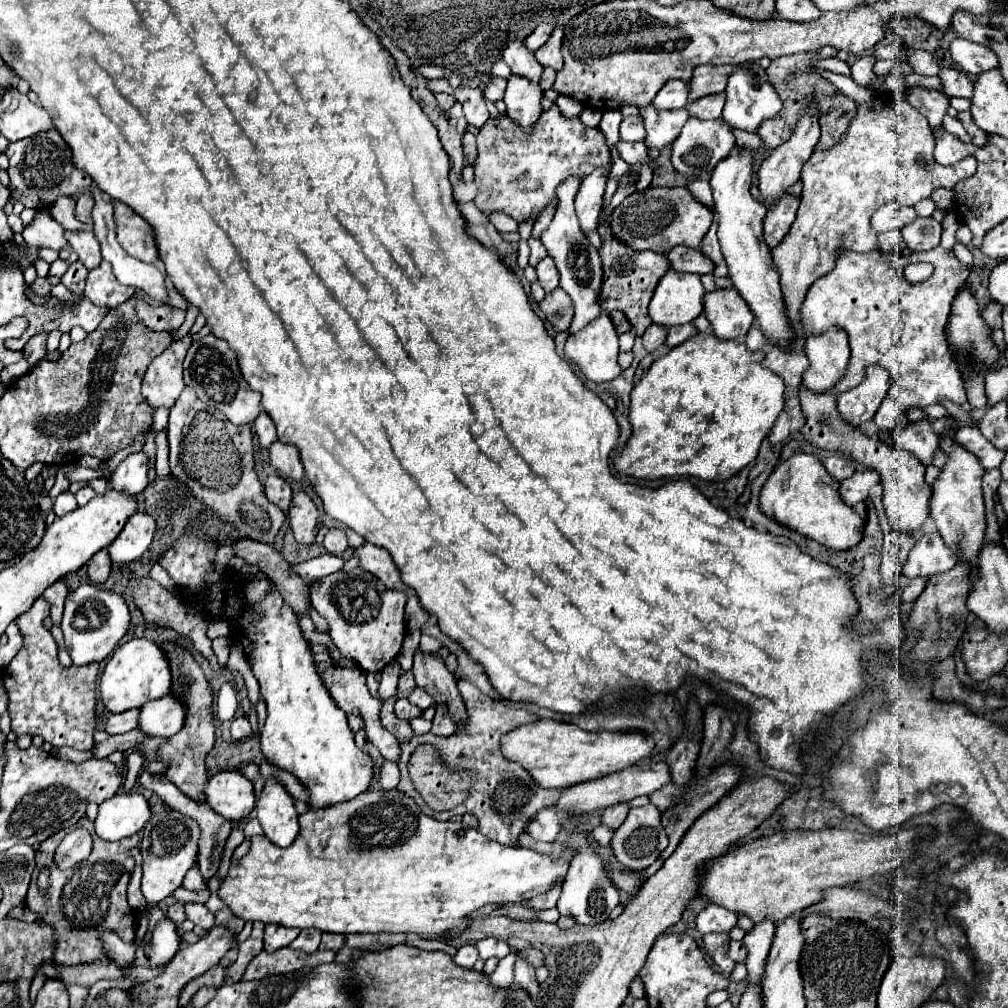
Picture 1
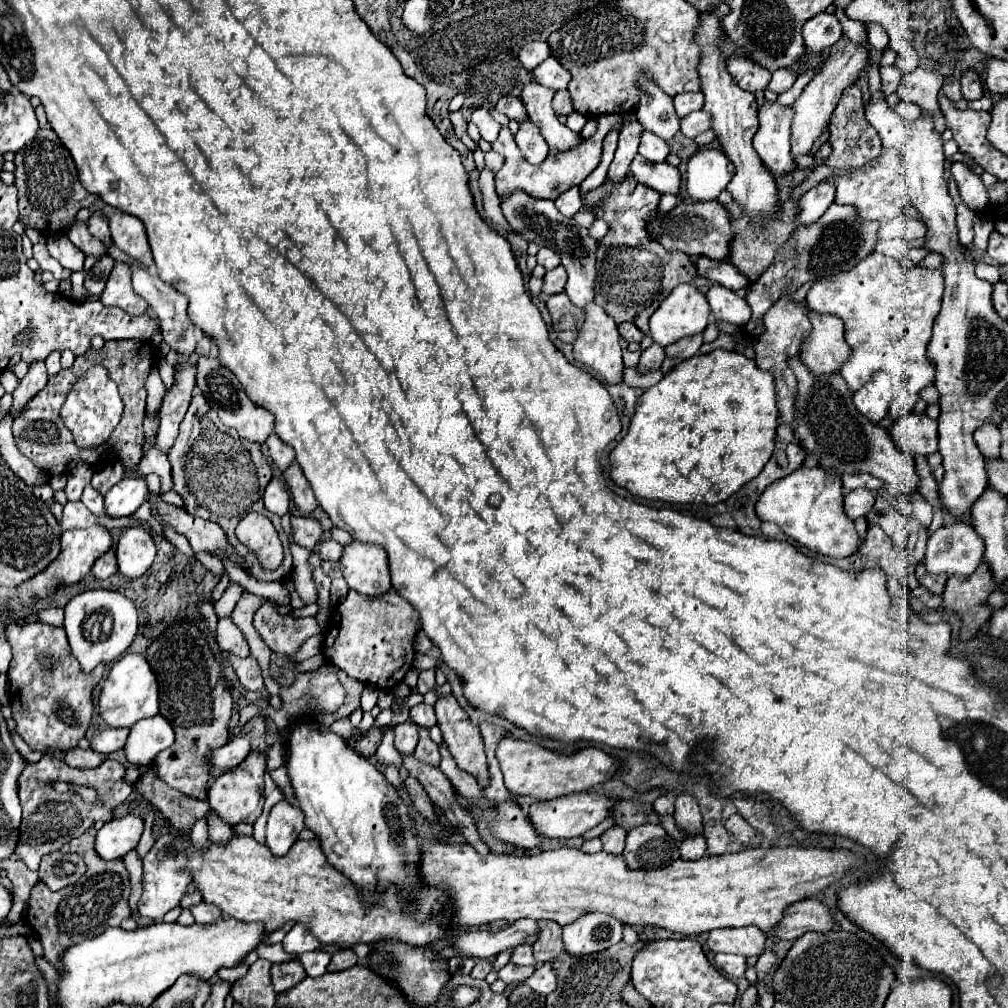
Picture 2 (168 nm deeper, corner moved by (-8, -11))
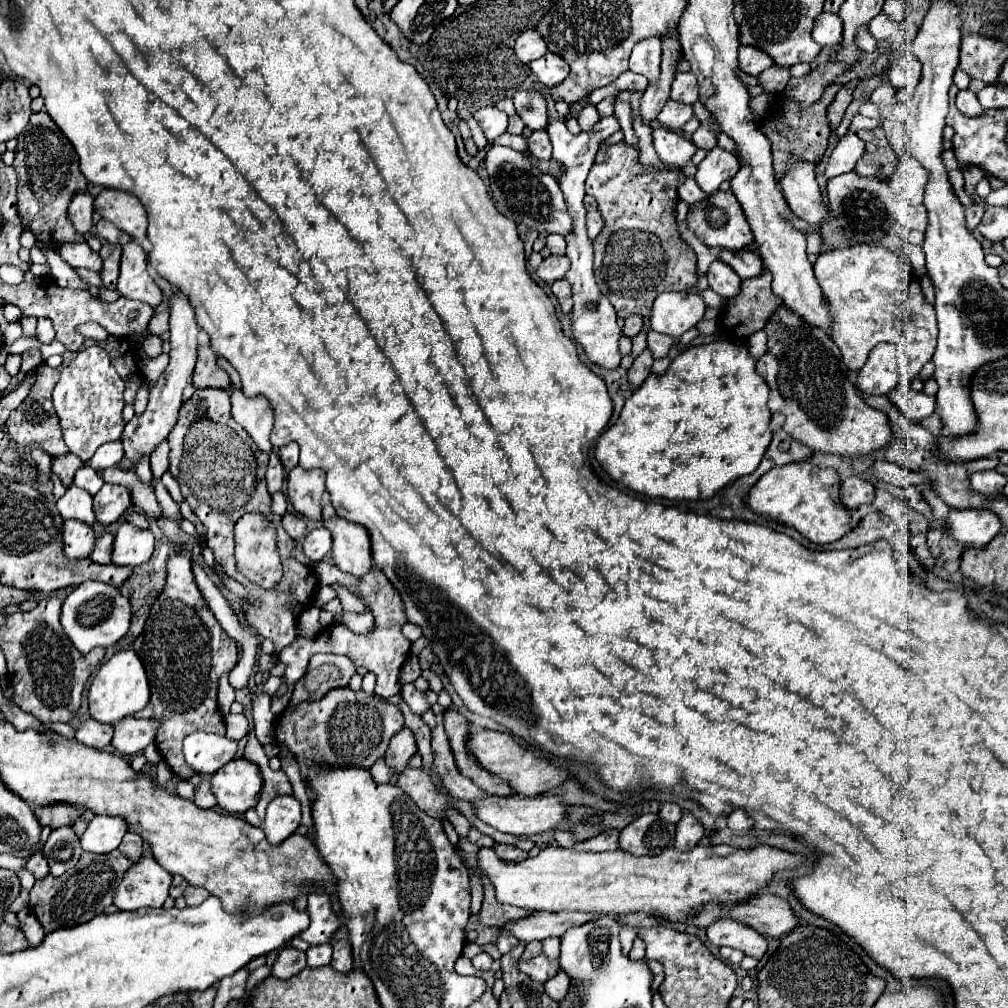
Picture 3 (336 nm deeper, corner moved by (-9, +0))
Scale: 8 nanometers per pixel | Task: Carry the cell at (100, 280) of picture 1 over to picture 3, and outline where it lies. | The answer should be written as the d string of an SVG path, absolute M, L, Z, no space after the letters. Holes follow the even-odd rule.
M136 241L122 245L120 277L116 291L128 299L144 301L150 307L156 307L162 301L160 287L146 271L146 251Z

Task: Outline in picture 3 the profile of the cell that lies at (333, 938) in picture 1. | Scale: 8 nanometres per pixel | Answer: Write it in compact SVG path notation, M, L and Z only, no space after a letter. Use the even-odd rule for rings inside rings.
M342 939L342 941L334 943L334 953L332 953L330 967L340 971L340 973L346 973L346 971L352 969L352 947L350 947L350 941Z

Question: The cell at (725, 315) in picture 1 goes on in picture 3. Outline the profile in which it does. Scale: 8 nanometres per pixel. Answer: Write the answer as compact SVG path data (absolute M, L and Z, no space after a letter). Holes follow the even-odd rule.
M714 261L708 269L708 283L710 283L712 291L730 299L730 297L736 297L740 293L742 279L726 263Z

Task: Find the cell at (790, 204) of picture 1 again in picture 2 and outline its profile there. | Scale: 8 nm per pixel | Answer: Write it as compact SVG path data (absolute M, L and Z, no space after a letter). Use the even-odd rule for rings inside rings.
M821 182L815 188L807 190L799 202L801 210L799 210L799 222L797 224L811 224L811 222L819 220L821 214L833 202L833 196L835 196L833 184L829 184L829 182Z

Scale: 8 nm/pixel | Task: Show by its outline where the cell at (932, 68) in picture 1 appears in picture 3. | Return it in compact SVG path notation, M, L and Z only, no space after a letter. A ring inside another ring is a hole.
M968 89L966 91L958 91L958 95L956 95L956 107L962 113L966 113L966 115L978 115L978 113L984 111L984 107L980 107L976 95L972 91L968 91Z

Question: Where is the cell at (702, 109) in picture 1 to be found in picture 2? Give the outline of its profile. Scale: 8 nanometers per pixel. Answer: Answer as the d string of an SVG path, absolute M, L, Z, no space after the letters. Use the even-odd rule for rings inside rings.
M703 110L691 112L689 116L681 118L681 134L687 138L695 138L701 132L707 132L711 128L711 116Z

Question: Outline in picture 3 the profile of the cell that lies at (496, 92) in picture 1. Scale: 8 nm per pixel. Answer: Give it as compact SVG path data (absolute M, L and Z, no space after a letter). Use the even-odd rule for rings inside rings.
M518 91L514 95L514 107L530 129L546 127L546 101L538 91Z

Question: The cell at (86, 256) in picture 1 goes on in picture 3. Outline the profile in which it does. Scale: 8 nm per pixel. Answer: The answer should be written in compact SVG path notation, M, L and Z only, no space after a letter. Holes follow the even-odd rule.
M78 193L72 197L72 203L68 207L68 215L74 223L74 229L80 235L90 233L90 229L94 227L92 223L92 213L94 213L94 205L92 205L92 197L88 193Z

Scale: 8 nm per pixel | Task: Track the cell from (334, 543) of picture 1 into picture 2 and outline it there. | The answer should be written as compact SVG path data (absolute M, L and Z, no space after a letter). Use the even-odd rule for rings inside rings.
M327 540L327 542L321 542L319 546L319 556L321 560L339 560L343 554L343 546L333 542L333 540Z

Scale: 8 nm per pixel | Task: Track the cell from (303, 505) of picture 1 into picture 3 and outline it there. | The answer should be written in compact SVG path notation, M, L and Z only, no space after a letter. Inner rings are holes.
M286 513L282 517L282 527L286 529L286 533L292 539L302 539L302 537L308 535L308 525L306 525L304 517L298 515L298 513Z

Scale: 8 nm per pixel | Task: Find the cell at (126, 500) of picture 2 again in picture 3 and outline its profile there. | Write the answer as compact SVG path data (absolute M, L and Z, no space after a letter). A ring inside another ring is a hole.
M106 483L96 495L94 495L94 515L98 523L114 523L118 517L122 517L132 505L132 495L124 485L110 485Z

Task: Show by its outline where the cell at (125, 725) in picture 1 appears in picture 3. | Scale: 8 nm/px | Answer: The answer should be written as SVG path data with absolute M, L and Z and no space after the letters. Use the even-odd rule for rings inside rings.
M88 719L84 721L78 729L76 729L76 741L86 745L86 747L94 747L94 749L104 749L114 735L114 727Z

